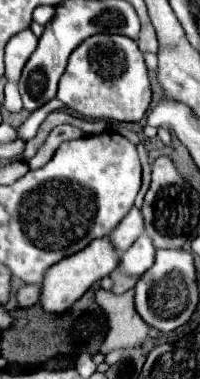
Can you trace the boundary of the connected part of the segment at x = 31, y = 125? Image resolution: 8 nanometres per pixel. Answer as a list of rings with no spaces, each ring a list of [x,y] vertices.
[[[54,98],[41,108],[32,112],[29,118],[21,125],[17,131],[18,137],[27,141],[35,136],[40,124],[45,120],[52,111],[63,108],[63,104],[58,99]]]

